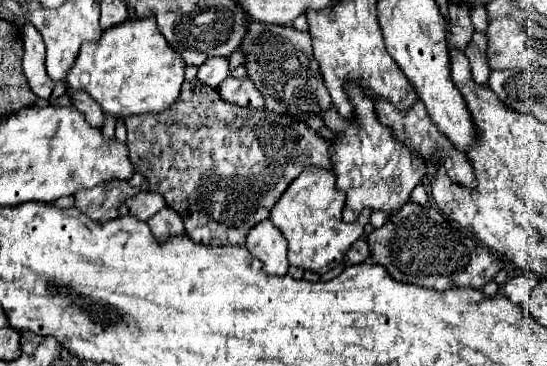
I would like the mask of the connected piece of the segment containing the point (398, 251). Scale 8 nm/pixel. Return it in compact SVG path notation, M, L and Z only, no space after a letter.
M403 204L395 216L367 236L367 244L371 248L371 260L385 266L395 280L435 290L457 286L481 290L503 268L503 260L497 254L493 256L487 248L475 244L461 226L449 222L431 204Z

